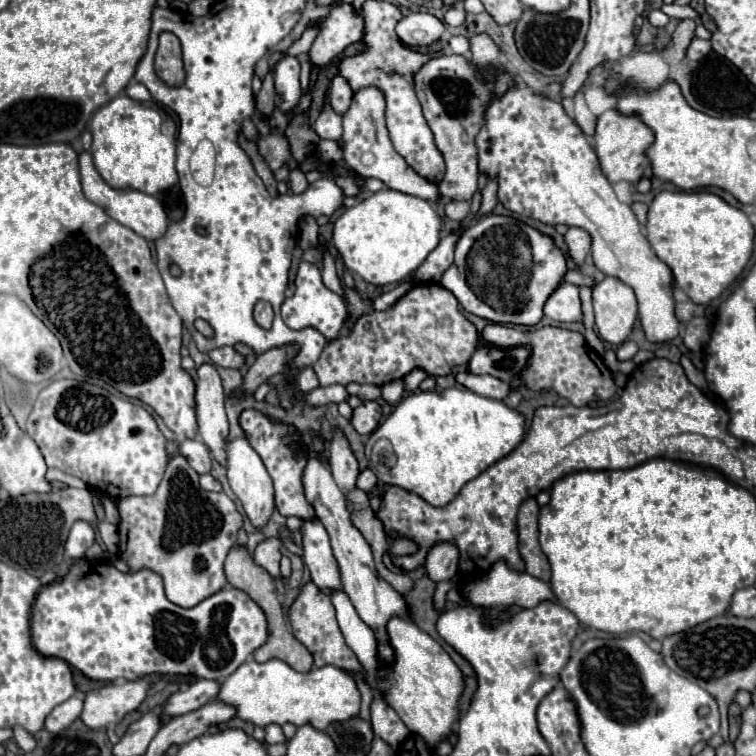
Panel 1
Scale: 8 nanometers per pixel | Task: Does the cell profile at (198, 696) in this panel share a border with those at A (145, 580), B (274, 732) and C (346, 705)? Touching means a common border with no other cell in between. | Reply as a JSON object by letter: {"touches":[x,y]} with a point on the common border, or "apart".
{"A":{"touches":[208,678]},"B":"apart","C":{"touches":[218,689]}}

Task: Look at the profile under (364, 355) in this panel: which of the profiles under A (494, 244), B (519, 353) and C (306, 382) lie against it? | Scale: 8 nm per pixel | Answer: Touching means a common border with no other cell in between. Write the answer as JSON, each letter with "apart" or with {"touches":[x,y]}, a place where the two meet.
{"A":{"touches":[452,294]},"B":{"touches":[473,352]},"C":{"touches":[315,375]}}

